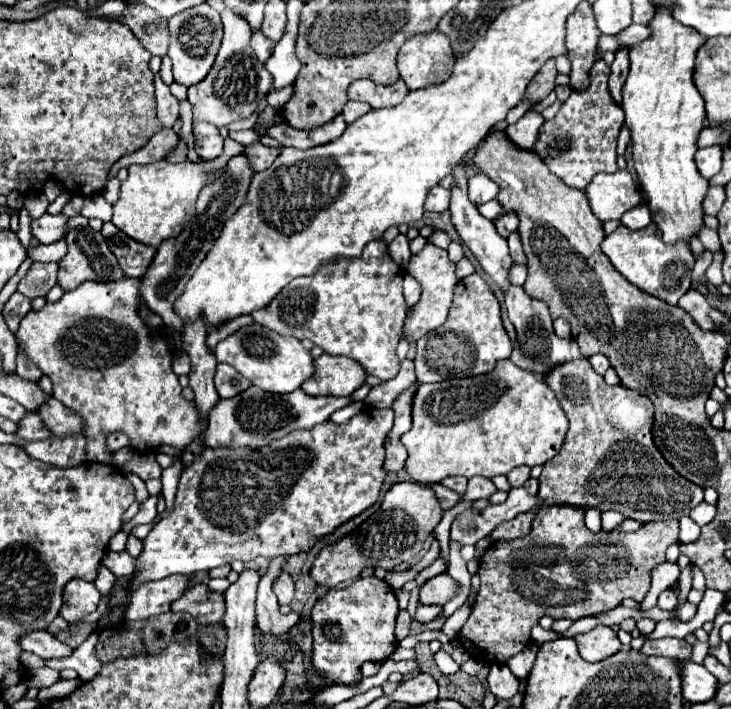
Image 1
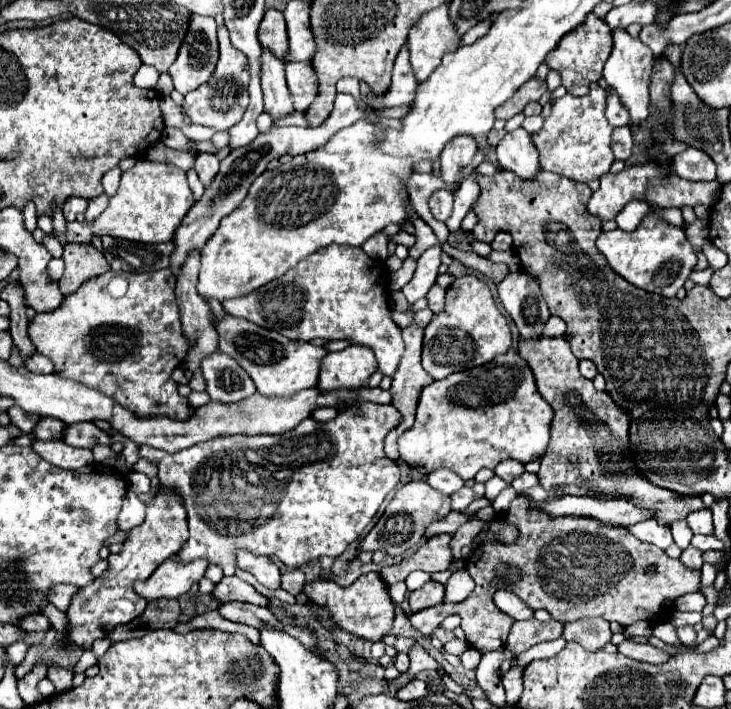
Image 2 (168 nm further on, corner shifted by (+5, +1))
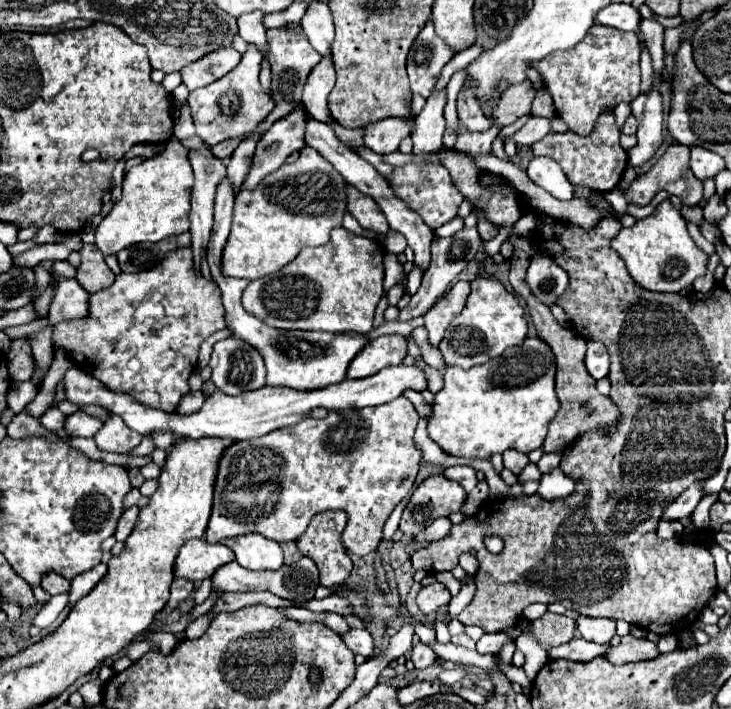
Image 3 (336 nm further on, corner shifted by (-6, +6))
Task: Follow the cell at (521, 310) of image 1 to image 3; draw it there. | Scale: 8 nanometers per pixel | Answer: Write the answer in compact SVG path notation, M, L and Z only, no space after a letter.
M536 254L530 262L526 282L532 290L532 294L544 302L546 306L556 304L558 296L566 290L568 286L568 276L564 270L554 262L552 256L548 254Z

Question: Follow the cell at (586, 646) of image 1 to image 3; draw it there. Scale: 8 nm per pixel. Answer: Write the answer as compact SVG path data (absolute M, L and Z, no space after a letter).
M578 616L576 628L582 634L584 640L596 642L596 644L608 644L612 636L616 634L616 622L610 618L590 618L590 616Z

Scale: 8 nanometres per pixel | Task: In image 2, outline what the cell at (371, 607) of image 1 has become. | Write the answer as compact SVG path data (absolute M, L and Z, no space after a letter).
M367 573L359 579L359 585L353 583L349 587L341 587L335 581L317 579L309 585L305 585L305 595L317 607L327 609L331 613L331 623L335 627L341 627L355 639L363 639L363 641L371 641L371 643L381 641L385 635L389 635L389 631L393 627L395 607L393 607L393 601L391 601L387 587L381 581L379 573Z

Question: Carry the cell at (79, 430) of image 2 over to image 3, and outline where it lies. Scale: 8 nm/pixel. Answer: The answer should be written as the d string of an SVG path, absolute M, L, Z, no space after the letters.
M108 412L108 414L110 414L110 418L100 428L100 432L94 436L98 448L106 450L106 452L120 452L120 454L134 450L140 444L142 436L136 434L136 430L130 430L120 416L116 416L112 412Z

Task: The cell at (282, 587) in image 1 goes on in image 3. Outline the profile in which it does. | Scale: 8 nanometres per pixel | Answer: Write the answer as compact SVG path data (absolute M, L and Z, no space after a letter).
M242 534L226 538L224 544L232 548L236 560L246 570L278 570L282 562L282 548L276 540L262 534Z

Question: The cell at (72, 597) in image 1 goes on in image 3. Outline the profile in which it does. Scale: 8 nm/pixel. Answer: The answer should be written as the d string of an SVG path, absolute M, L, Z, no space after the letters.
M56 572L46 574L46 576L42 578L42 584L40 584L40 586L42 586L42 590L44 590L44 592L48 592L50 596L70 590L70 582L68 582L66 578L62 578L60 574L56 574Z

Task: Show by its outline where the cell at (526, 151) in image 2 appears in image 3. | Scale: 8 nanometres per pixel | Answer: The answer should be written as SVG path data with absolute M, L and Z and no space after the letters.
M534 158L528 166L528 178L550 192L558 200L572 200L574 198L574 188L564 176L562 168L552 160L552 158Z

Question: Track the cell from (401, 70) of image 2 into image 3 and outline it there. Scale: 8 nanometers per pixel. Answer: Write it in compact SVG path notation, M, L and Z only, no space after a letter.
M428 20L408 54L408 76L412 92L428 98L440 78L442 68L450 62L452 56L452 48L436 36L434 24Z

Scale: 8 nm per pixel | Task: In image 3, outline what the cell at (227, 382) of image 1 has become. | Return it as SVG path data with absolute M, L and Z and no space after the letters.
M234 336L214 344L210 368L216 388L230 396L266 386L264 358L248 342Z

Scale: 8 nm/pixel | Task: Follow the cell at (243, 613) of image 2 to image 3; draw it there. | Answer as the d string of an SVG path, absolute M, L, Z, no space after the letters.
M350 630L342 636L342 640L348 644L348 648L354 652L354 654L362 654L364 658L372 658L374 656L374 638L370 636L370 632L366 630Z

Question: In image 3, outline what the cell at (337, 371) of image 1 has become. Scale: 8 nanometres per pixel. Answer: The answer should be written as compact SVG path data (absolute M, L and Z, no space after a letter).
M400 334L378 336L364 346L360 356L352 360L348 378L368 378L386 366L396 366L406 358L408 338Z

